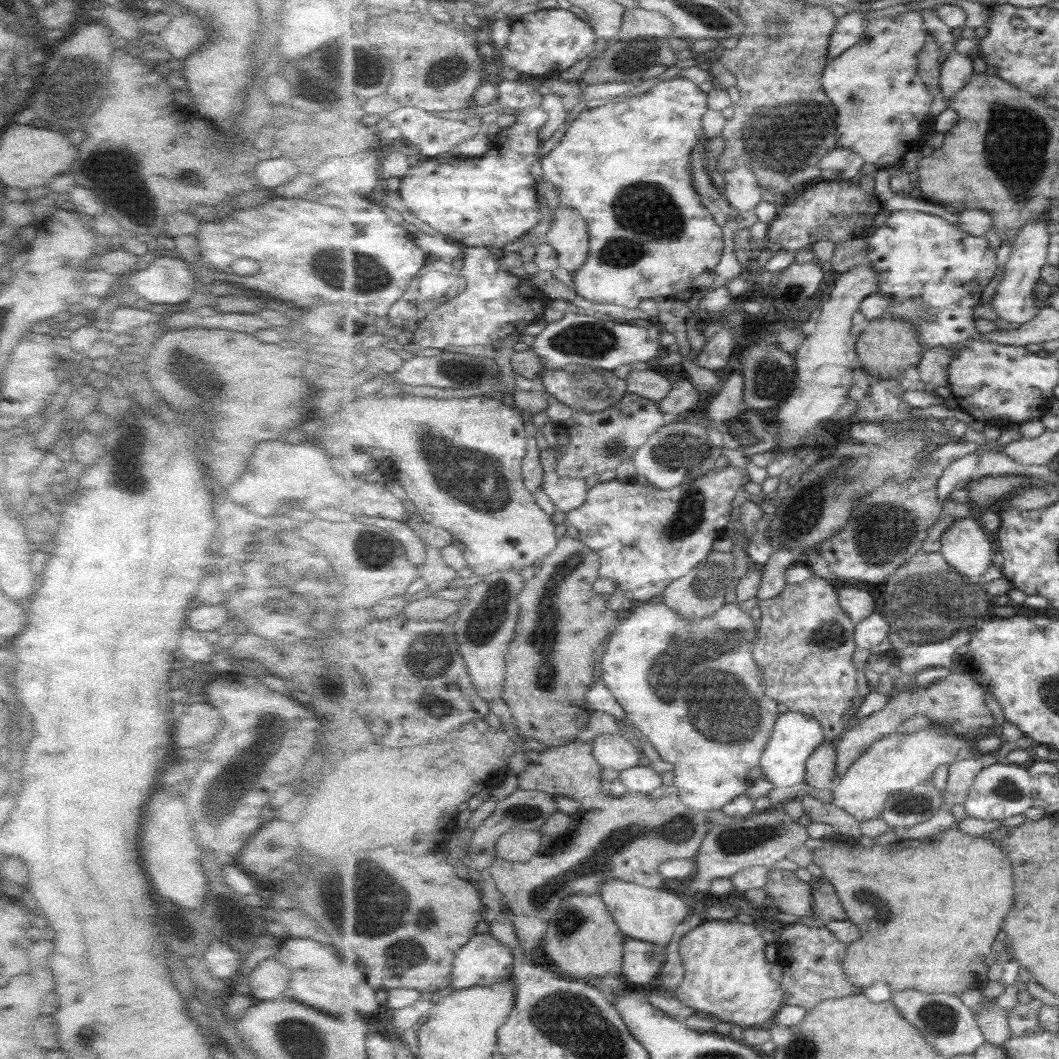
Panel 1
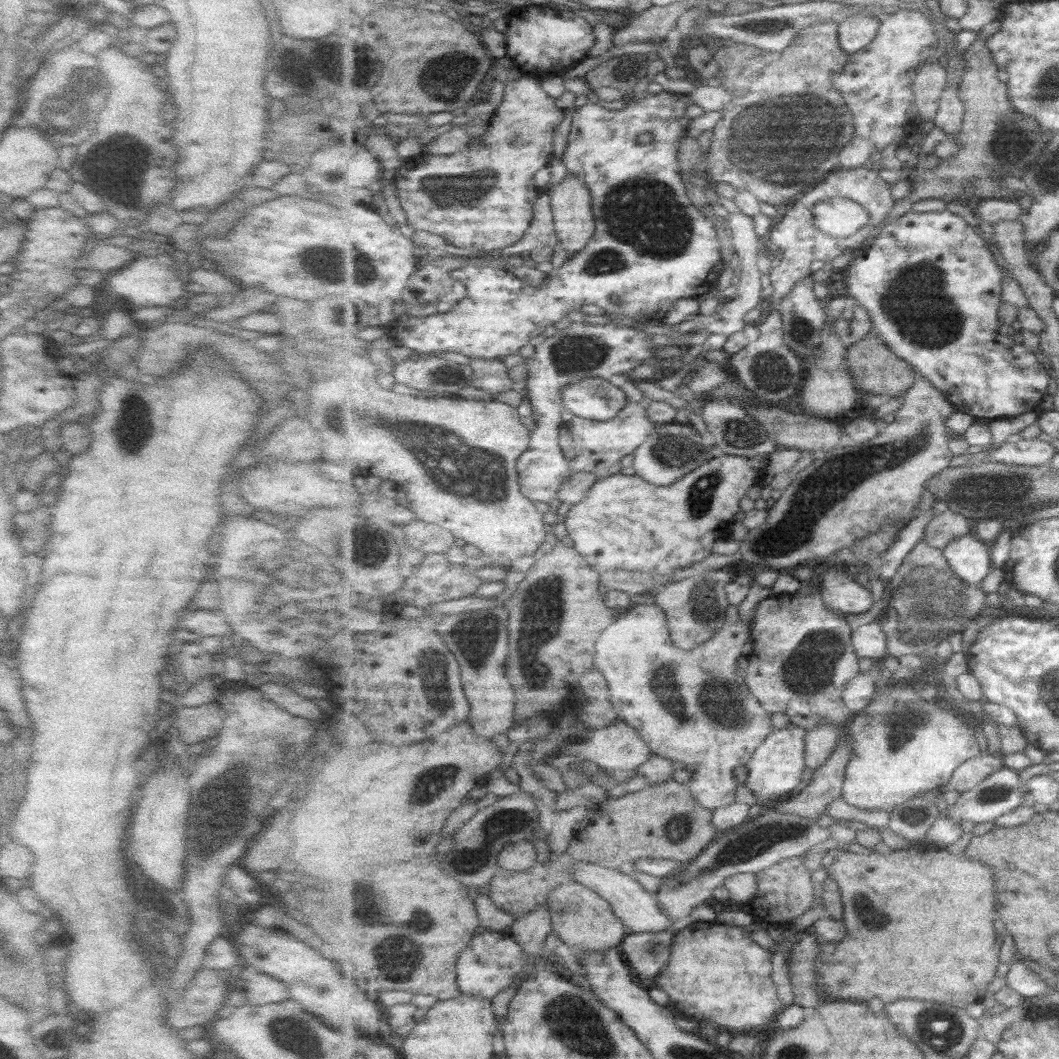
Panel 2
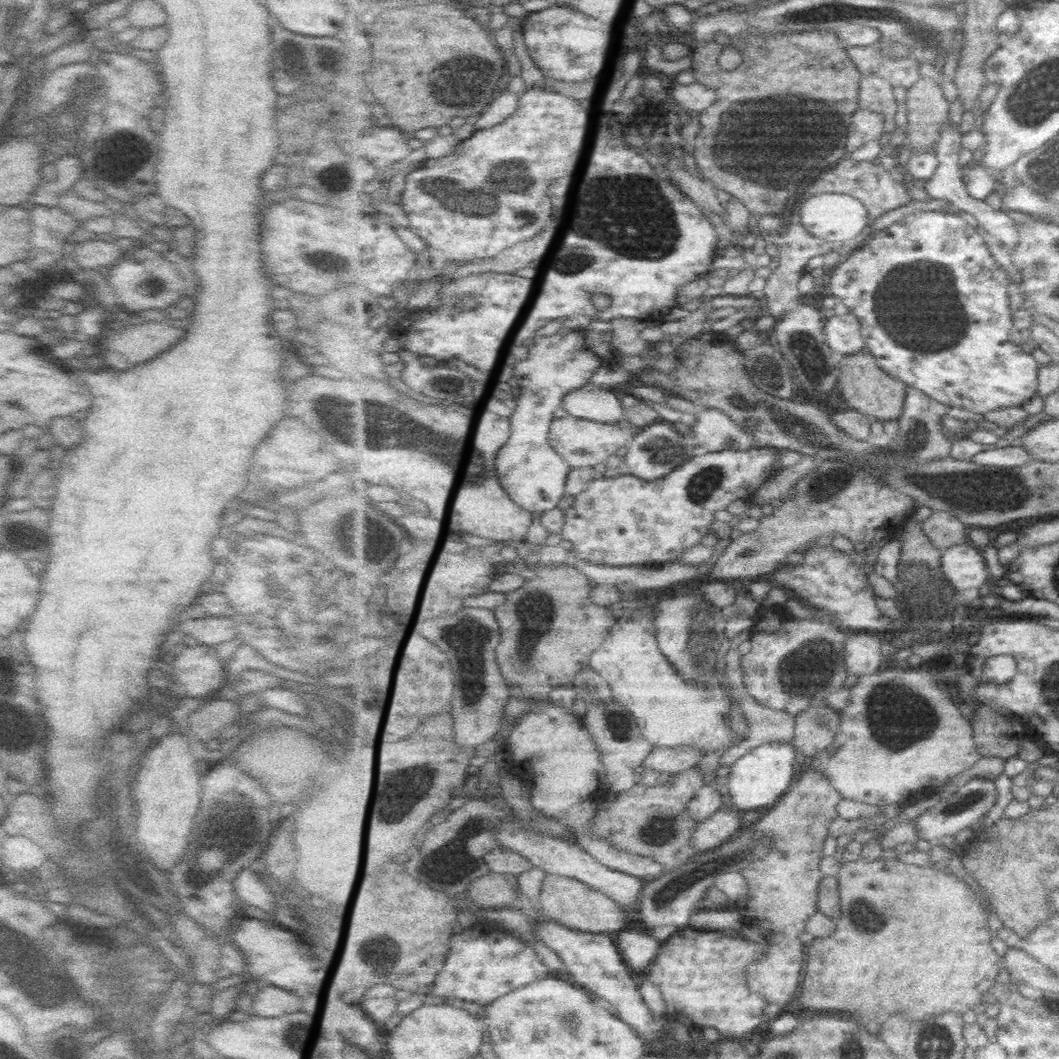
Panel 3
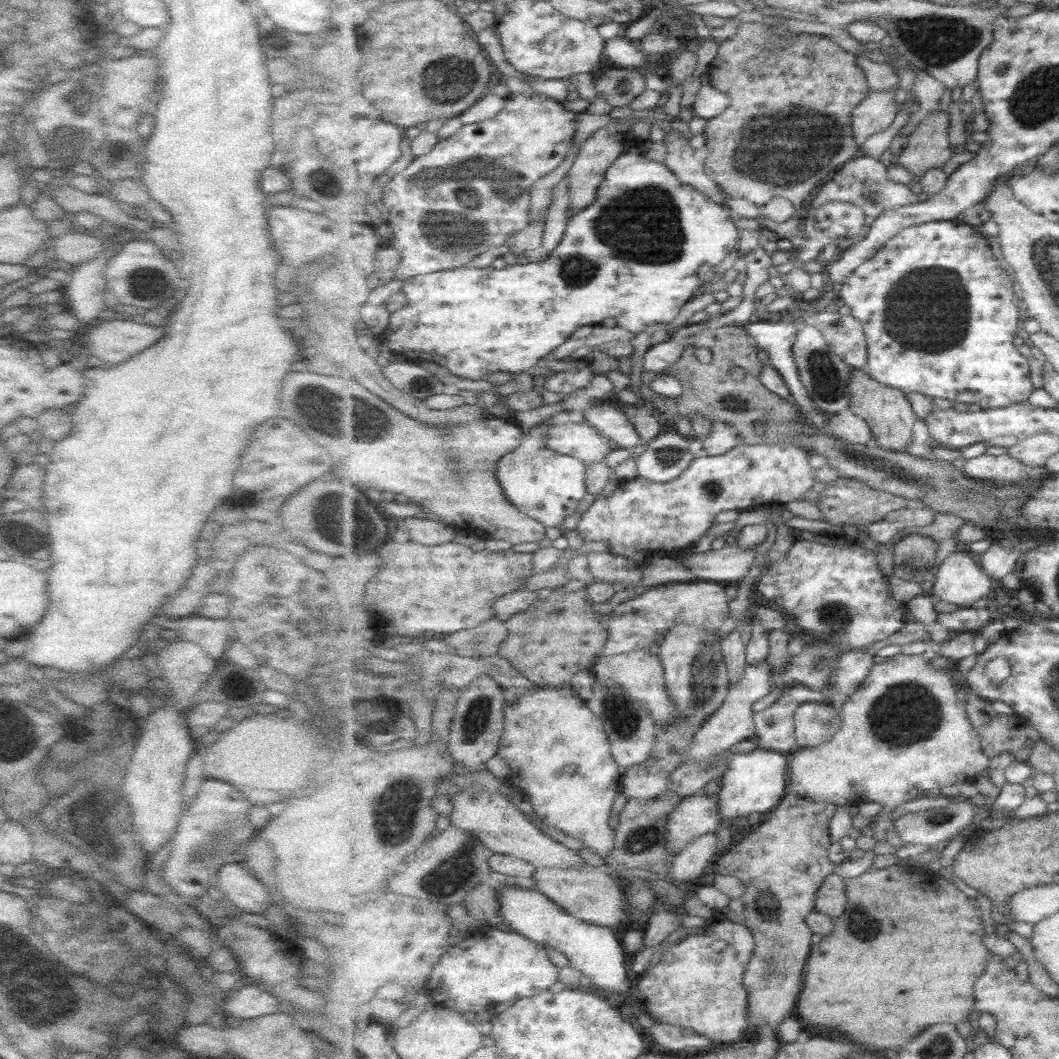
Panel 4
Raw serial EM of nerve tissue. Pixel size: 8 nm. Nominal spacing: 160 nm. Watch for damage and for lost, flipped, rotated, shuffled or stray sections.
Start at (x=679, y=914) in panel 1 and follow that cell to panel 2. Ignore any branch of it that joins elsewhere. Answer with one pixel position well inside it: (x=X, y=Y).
(x=640, y=911)

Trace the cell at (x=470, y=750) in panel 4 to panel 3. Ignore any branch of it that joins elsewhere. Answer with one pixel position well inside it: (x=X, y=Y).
(x=471, y=636)

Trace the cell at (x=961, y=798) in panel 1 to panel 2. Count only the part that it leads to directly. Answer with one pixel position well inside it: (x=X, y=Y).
(x=975, y=771)

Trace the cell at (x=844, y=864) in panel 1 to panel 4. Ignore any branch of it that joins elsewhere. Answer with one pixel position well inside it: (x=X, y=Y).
(x=907, y=956)

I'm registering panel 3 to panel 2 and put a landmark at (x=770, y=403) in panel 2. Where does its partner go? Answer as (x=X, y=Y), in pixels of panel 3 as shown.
(x=764, y=401)

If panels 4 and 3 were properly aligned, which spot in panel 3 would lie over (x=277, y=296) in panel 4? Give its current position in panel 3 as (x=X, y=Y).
(x=284, y=298)

